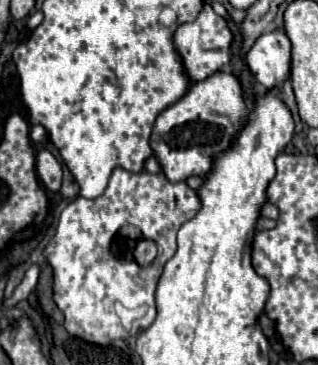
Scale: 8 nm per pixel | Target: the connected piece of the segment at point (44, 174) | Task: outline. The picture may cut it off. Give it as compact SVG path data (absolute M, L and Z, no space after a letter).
M42 150L36 158L36 172L40 182L44 184L46 190L50 192L58 192L60 190L60 182L62 182L62 168L58 164L58 160L48 152Z

